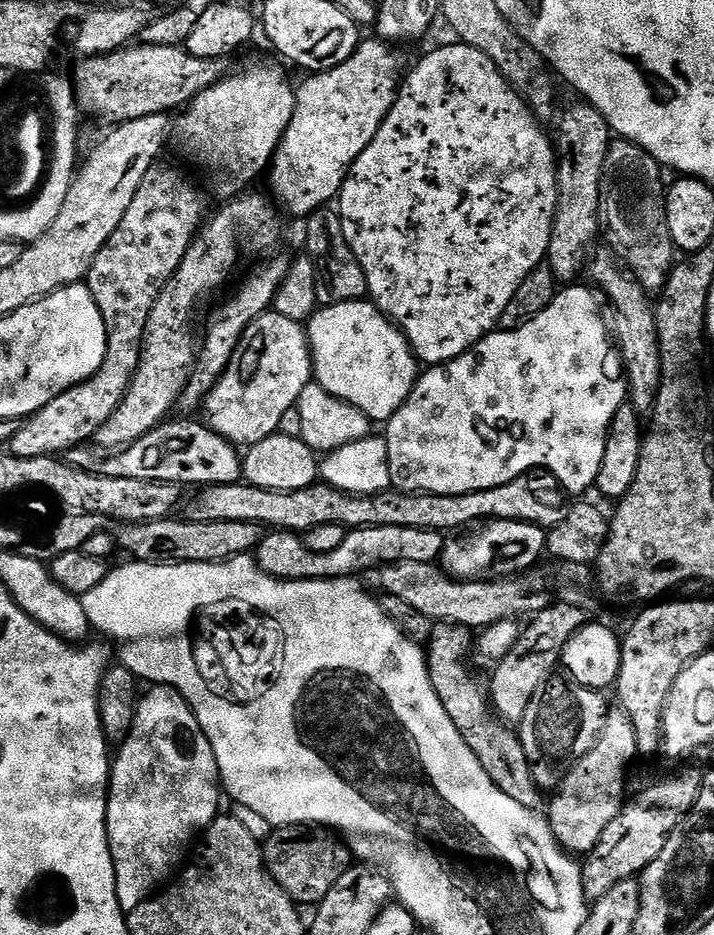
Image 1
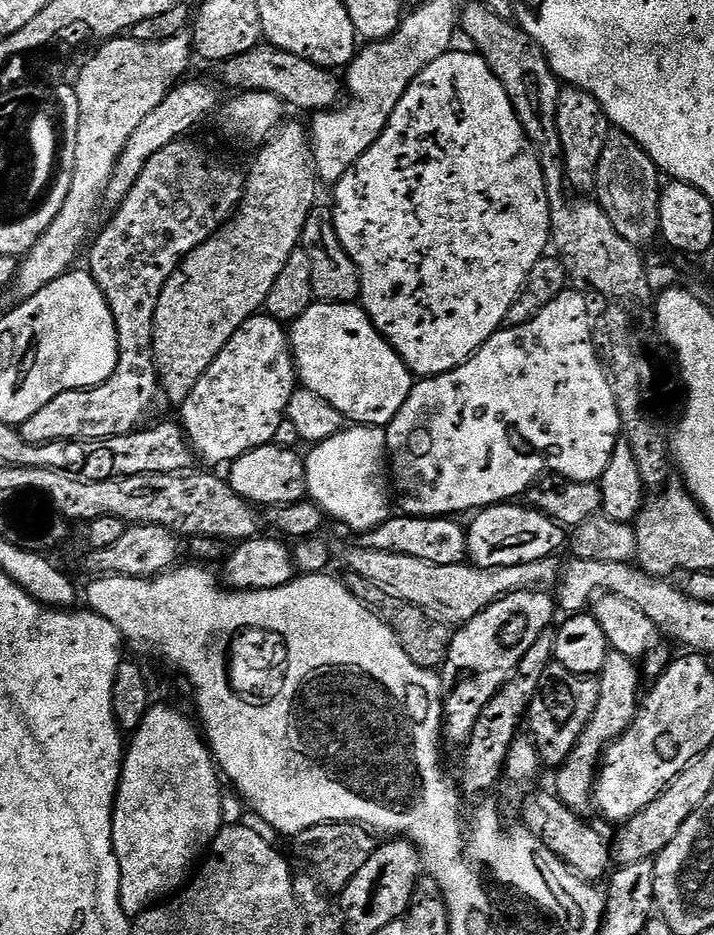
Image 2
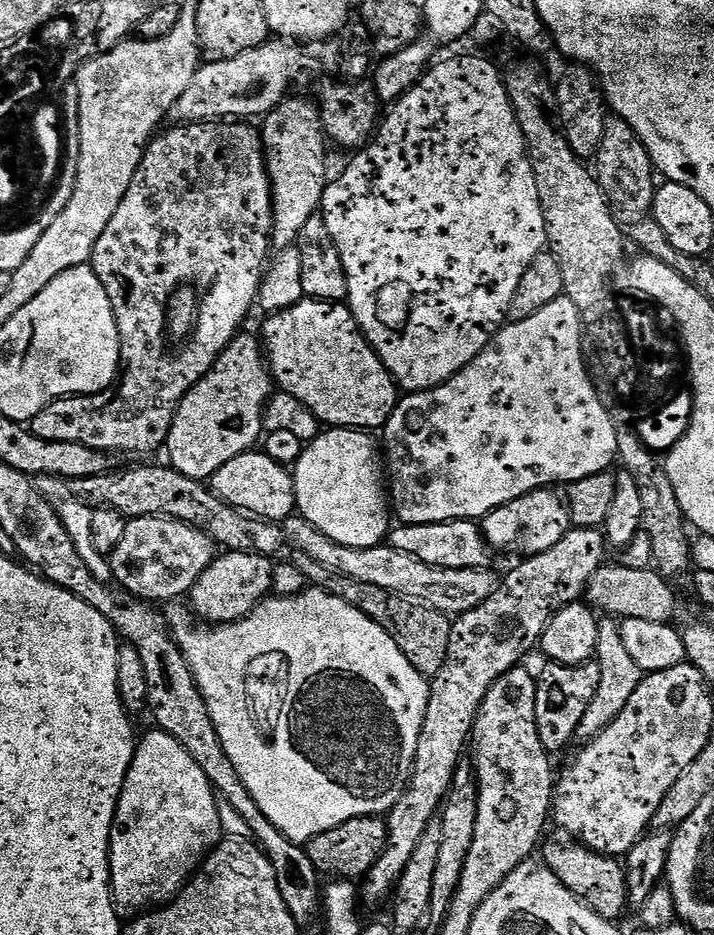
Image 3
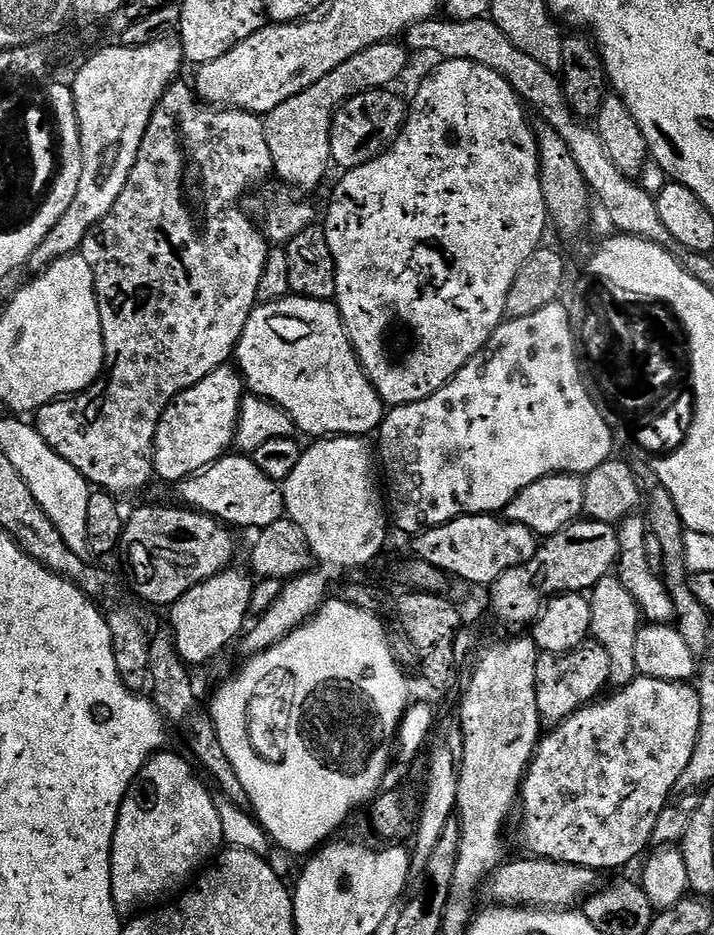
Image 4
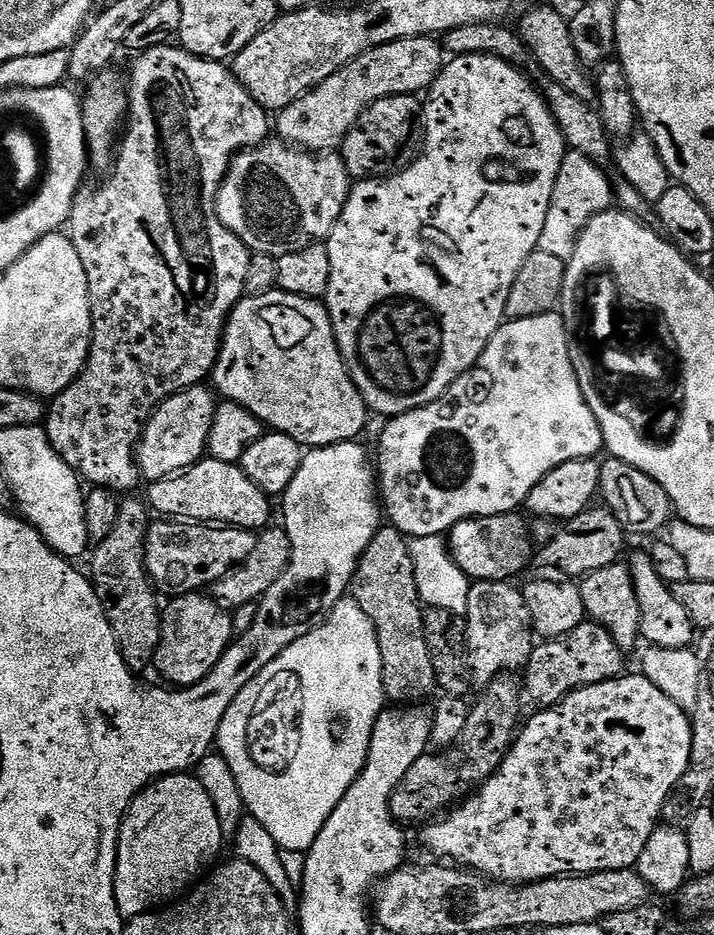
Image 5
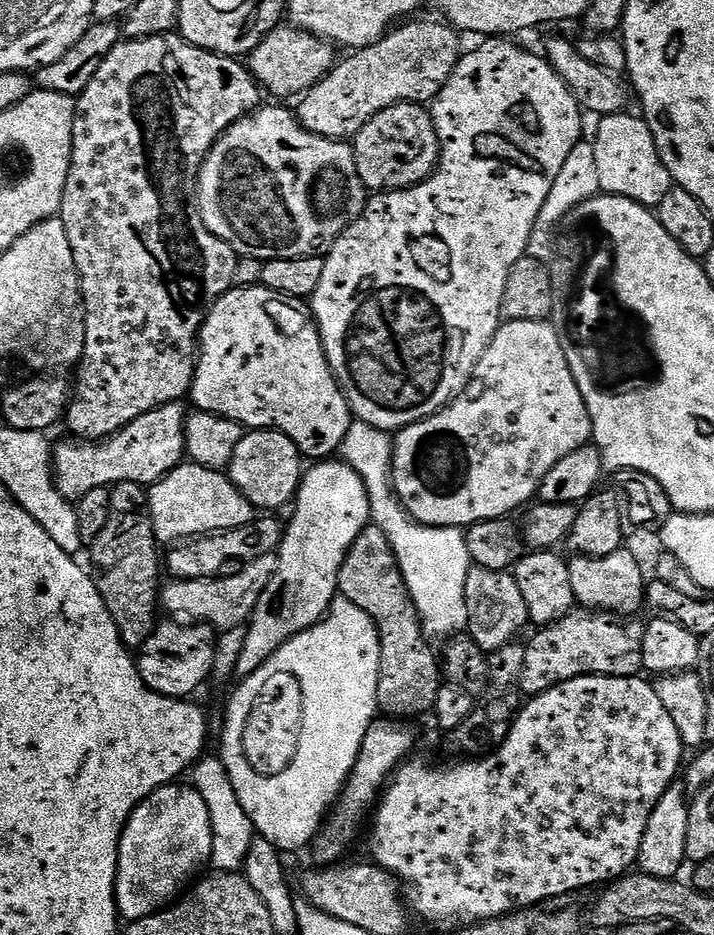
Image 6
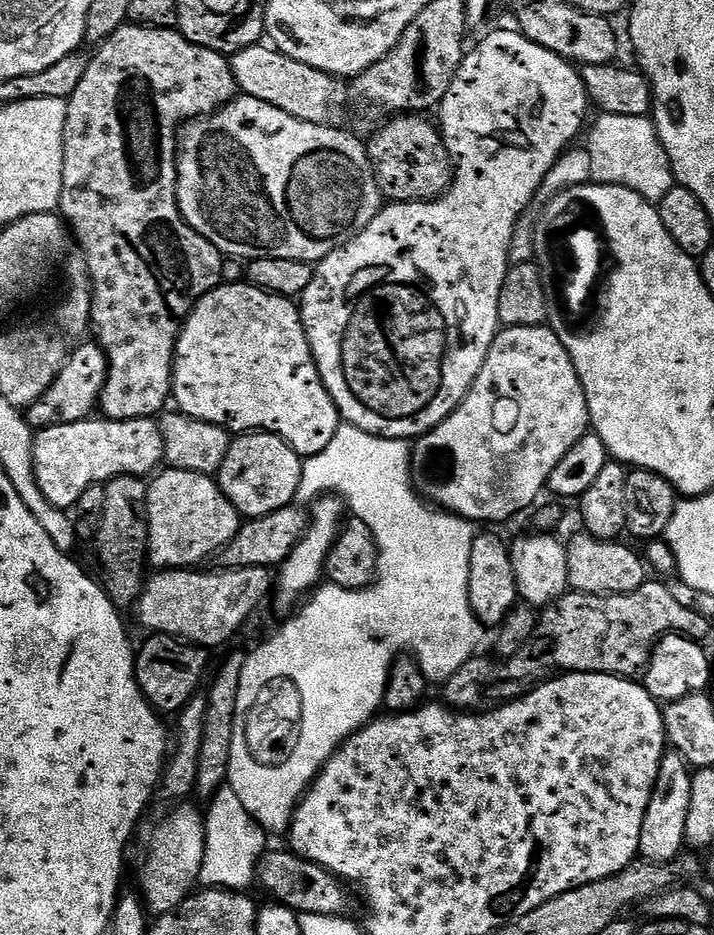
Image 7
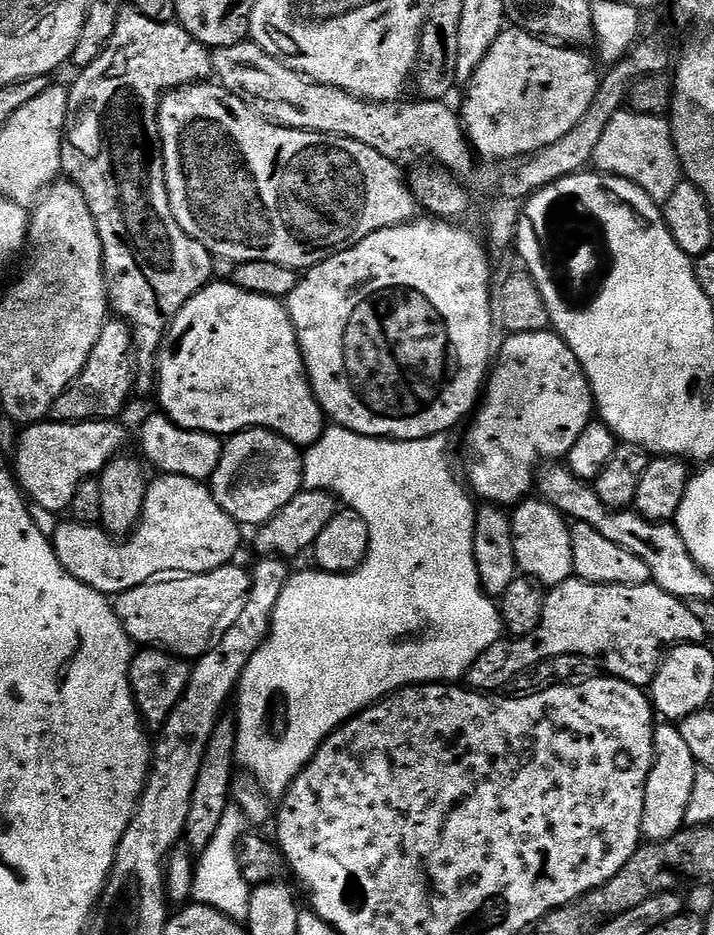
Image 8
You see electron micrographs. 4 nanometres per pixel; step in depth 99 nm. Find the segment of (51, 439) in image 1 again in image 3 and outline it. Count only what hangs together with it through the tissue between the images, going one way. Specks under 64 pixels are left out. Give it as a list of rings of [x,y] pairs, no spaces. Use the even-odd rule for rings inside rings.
[[[209,122],[206,124],[189,124],[185,123],[184,128],[172,128],[169,132],[161,131],[159,135],[155,137],[149,143],[148,147],[144,149],[144,157],[142,158],[142,162],[138,166],[138,170],[134,174],[134,178],[130,182],[130,190],[126,190],[126,198],[122,198],[122,206],[118,206],[118,211],[114,213],[114,218],[110,218],[110,226],[106,226],[106,230],[102,230],[102,238],[98,238],[98,246],[94,246],[94,254],[92,255],[92,259],[90,261],[90,267],[94,270],[94,274],[98,274],[98,282],[102,282],[102,286],[106,290],[106,298],[110,298],[110,306],[114,310],[114,318],[116,319],[116,325],[118,326],[118,334],[120,335],[120,370],[116,378],[115,384],[112,385],[111,388],[107,388],[106,390],[102,390],[101,392],[95,392],[93,396],[66,396],[63,400],[55,400],[53,404],[47,404],[47,406],[42,409],[36,415],[33,420],[30,422],[30,431],[34,433],[38,438],[42,438],[43,440],[49,440],[50,442],[74,442],[75,444],[85,444],[86,446],[90,446],[91,448],[96,448],[99,452],[106,452],[109,454],[115,454],[115,452],[133,452],[136,456],[148,456],[151,452],[156,452],[165,447],[168,443],[168,435],[170,434],[170,430],[172,429],[172,423],[174,422],[174,418],[176,417],[176,411],[178,410],[178,406],[182,402],[182,398],[191,390],[193,386],[196,385],[197,382],[208,373],[214,365],[218,362],[218,358],[220,355],[226,351],[226,349],[230,346],[230,342],[235,340],[237,336],[241,335],[242,329],[240,328],[244,324],[244,319],[247,318],[248,315],[251,314],[252,308],[257,307],[258,297],[260,294],[260,283],[264,281],[264,273],[268,271],[268,266],[270,263],[270,249],[272,248],[272,181],[268,178],[268,163],[264,160],[264,141],[262,139],[261,133],[259,131],[256,132],[251,128],[251,123],[248,122]],[[192,280],[212,280],[212,285],[208,288],[208,293],[203,293],[202,299],[200,300],[200,314],[198,317],[198,323],[190,337],[187,341],[188,344],[185,346],[181,352],[176,352],[172,356],[172,352],[168,349],[168,343],[170,343],[169,337],[166,335],[166,325],[168,323],[168,300],[172,296],[172,293],[176,291],[177,288],[181,286],[191,285]]]

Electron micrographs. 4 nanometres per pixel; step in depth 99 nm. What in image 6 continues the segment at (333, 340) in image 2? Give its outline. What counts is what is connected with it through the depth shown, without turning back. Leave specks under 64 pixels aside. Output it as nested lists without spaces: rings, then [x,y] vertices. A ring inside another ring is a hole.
[[[233,286],[212,303],[198,337],[196,373],[192,378],[190,400],[201,412],[225,416],[248,430],[275,430],[286,434],[298,446],[301,457],[323,462],[341,451],[346,434],[354,423],[348,399],[330,370],[316,321],[307,311],[295,308],[269,288]]]

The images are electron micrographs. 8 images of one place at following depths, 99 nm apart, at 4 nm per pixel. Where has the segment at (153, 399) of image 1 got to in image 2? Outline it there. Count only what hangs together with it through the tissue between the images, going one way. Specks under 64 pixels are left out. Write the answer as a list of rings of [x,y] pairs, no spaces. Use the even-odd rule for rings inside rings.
[[[281,123],[271,140],[259,149],[252,169],[247,169],[244,183],[244,199],[234,215],[206,242],[199,244],[186,254],[179,266],[170,274],[158,306],[154,310],[152,323],[152,357],[156,360],[156,371],[160,378],[162,396],[175,406],[182,406],[194,390],[194,386],[210,370],[214,358],[222,354],[226,342],[249,318],[263,309],[274,281],[294,250],[301,247],[306,218],[310,210],[317,207],[316,184],[318,173],[312,159],[312,141],[307,127],[300,124]]]

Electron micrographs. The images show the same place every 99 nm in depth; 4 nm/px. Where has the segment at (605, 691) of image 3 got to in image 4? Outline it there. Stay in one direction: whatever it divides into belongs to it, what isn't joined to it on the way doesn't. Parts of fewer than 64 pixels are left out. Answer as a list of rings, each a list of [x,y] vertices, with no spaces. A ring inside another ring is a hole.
[[[616,574],[602,577],[590,589],[588,601],[590,602],[590,622],[592,623],[591,639],[600,644],[606,650],[606,654],[610,654],[608,683],[613,689],[619,690],[626,687],[638,675],[635,663],[638,634],[642,627],[640,607],[634,602],[630,590],[626,590],[626,586]]]

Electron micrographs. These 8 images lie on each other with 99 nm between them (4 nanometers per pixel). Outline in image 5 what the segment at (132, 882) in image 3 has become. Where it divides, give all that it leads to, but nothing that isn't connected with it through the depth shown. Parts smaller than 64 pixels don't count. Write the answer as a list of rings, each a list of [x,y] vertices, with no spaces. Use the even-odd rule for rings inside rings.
[[[195,775],[162,776],[148,785],[132,799],[128,813],[120,823],[114,874],[114,898],[120,915],[125,918],[140,916],[143,912],[151,912],[175,901],[185,891],[183,888],[219,854],[224,843],[226,837],[218,822],[214,802],[210,802],[210,796],[206,794],[206,790],[202,790]]]

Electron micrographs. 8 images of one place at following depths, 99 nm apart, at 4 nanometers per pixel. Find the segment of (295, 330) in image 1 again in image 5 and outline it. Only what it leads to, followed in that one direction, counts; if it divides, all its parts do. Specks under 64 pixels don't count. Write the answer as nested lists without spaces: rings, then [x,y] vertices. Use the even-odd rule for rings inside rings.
[[[197,386],[174,394],[166,402],[162,402],[156,407],[152,417],[144,426],[144,433],[140,436],[139,444],[136,445],[136,464],[145,481],[165,480],[167,476],[174,476],[176,473],[184,471],[185,468],[194,466],[199,460],[205,459],[208,450],[208,435],[210,426],[214,422],[217,403],[217,397],[207,387]]]

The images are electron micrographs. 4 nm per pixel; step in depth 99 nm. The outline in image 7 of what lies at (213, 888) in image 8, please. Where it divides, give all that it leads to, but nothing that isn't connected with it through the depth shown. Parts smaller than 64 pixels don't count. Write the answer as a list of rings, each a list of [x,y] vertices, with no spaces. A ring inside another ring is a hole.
[[[227,786],[220,788],[210,797],[207,804],[208,812],[206,808],[203,813],[206,850],[202,858],[199,883],[205,889],[243,889],[245,887],[243,884],[247,882],[248,876],[250,880],[248,852],[263,853],[269,847],[269,837],[246,810],[246,806],[242,806],[242,802],[238,802],[238,794],[234,794],[232,788]]]

